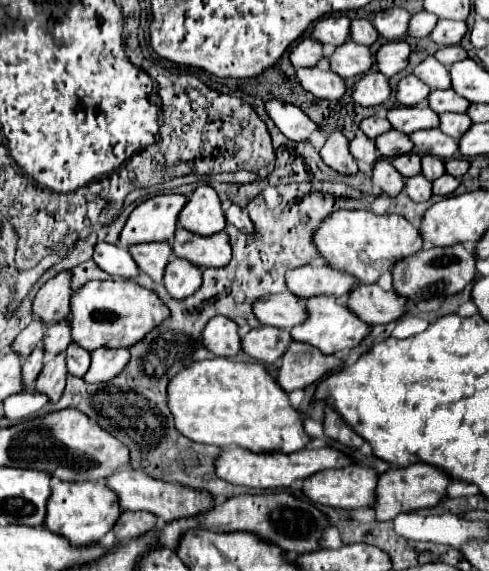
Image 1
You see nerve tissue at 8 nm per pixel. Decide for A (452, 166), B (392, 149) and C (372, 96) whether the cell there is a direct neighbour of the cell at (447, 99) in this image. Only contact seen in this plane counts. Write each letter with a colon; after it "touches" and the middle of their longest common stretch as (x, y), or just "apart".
A: apart
B: apart
C: apart

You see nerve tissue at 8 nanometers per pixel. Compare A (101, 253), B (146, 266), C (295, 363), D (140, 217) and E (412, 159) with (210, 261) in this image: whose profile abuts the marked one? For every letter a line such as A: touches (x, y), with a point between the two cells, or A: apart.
A: apart
B: touches (171, 249)
C: apart
D: touches (173, 233)
E: apart

